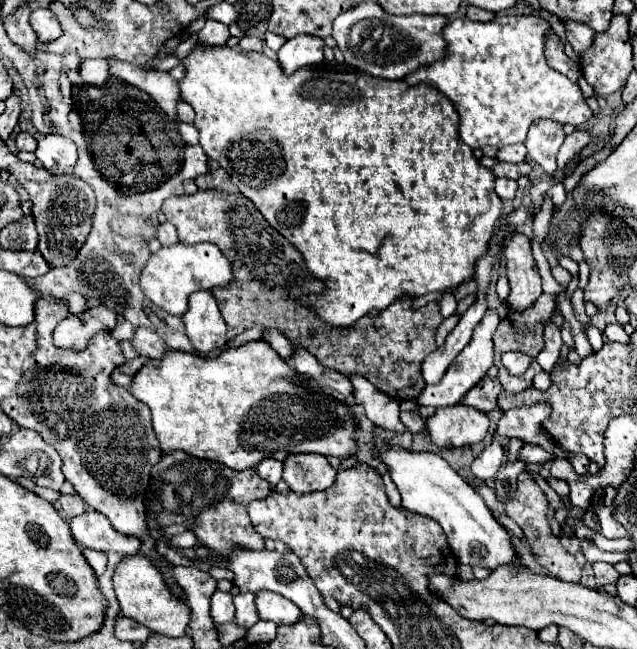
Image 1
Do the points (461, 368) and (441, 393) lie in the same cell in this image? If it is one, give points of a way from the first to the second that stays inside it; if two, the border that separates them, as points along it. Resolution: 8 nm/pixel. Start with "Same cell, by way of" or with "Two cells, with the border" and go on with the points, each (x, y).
Same cell, by way of (451, 380)

